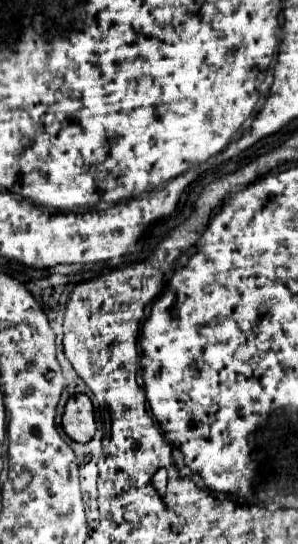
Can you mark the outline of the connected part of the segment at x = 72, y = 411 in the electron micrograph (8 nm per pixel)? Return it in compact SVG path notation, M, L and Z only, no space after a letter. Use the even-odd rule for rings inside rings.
M73 395L63 413L63 431L77 443L87 443L95 435L93 405L87 395Z

